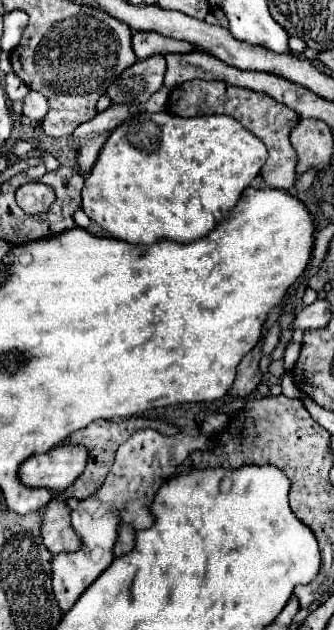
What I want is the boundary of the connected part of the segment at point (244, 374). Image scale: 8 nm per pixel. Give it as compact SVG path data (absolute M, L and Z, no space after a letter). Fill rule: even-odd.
M261 343L243 357L243 361L237 367L237 377L235 383L231 387L231 395L245 399L247 395L251 395L257 385L261 383L261 371L259 371L259 359L261 359Z

